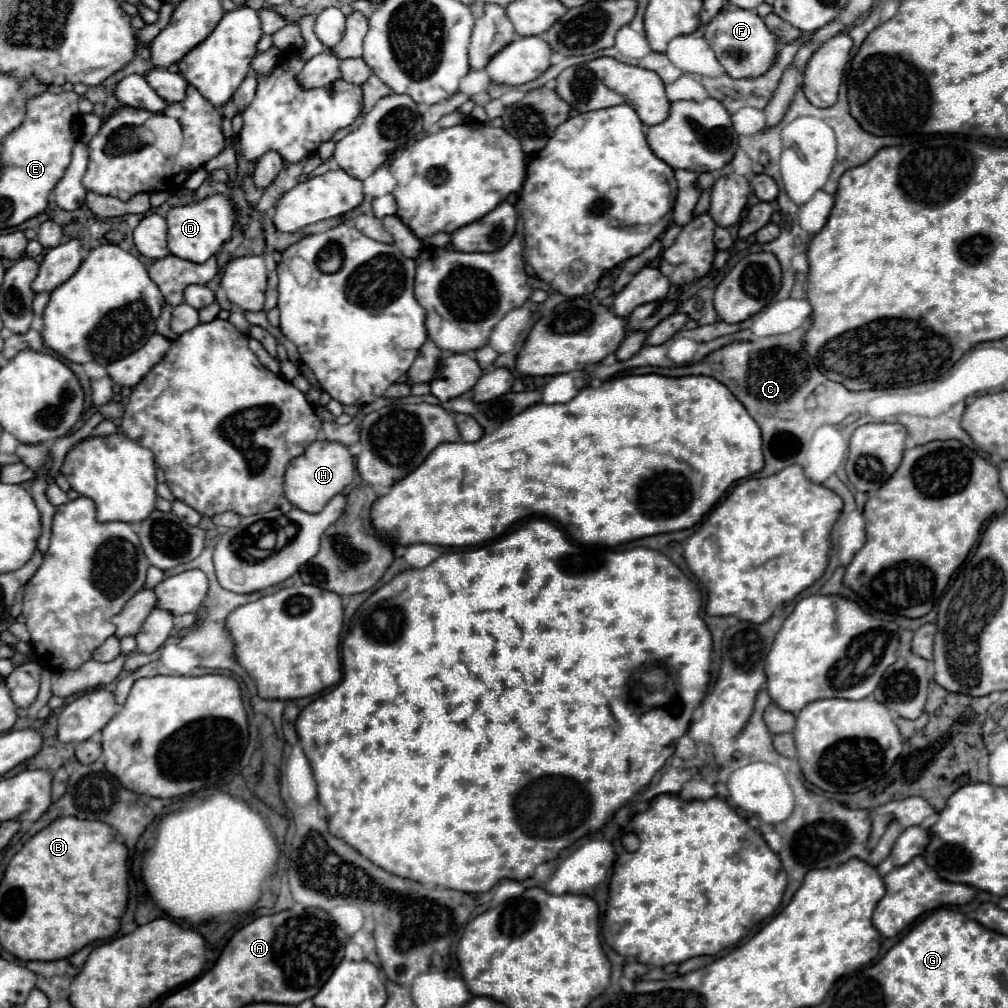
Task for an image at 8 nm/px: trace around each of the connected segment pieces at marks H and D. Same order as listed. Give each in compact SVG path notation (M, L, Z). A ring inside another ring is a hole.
M316 441L312 445L308 445L306 451L298 459L290 461L290 465L286 469L286 477L284 477L284 497L294 507L298 507L306 513L318 513L332 497L342 493L346 489L346 485L352 483L354 471L356 471L354 457L348 453L348 449L342 443Z
M212 195L198 203L190 203L184 207L172 207L168 217L168 249L172 255L180 259L188 259L192 263L204 263L212 255L218 253L222 243L232 237L234 229L234 205L226 195Z

